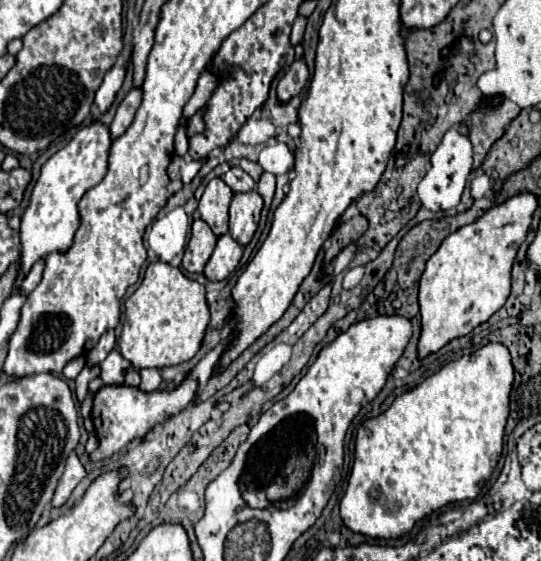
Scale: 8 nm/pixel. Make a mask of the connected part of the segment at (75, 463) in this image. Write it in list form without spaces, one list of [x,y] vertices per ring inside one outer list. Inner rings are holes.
[[[70,453],[68,461],[66,461],[64,475],[60,477],[58,487],[56,487],[56,491],[54,491],[52,507],[56,507],[56,509],[58,509],[58,507],[62,507],[62,505],[68,501],[68,497],[72,495],[74,487],[84,479],[84,475],[86,475],[86,471],[84,471],[84,467],[80,465],[80,461],[78,461],[76,453]]]

